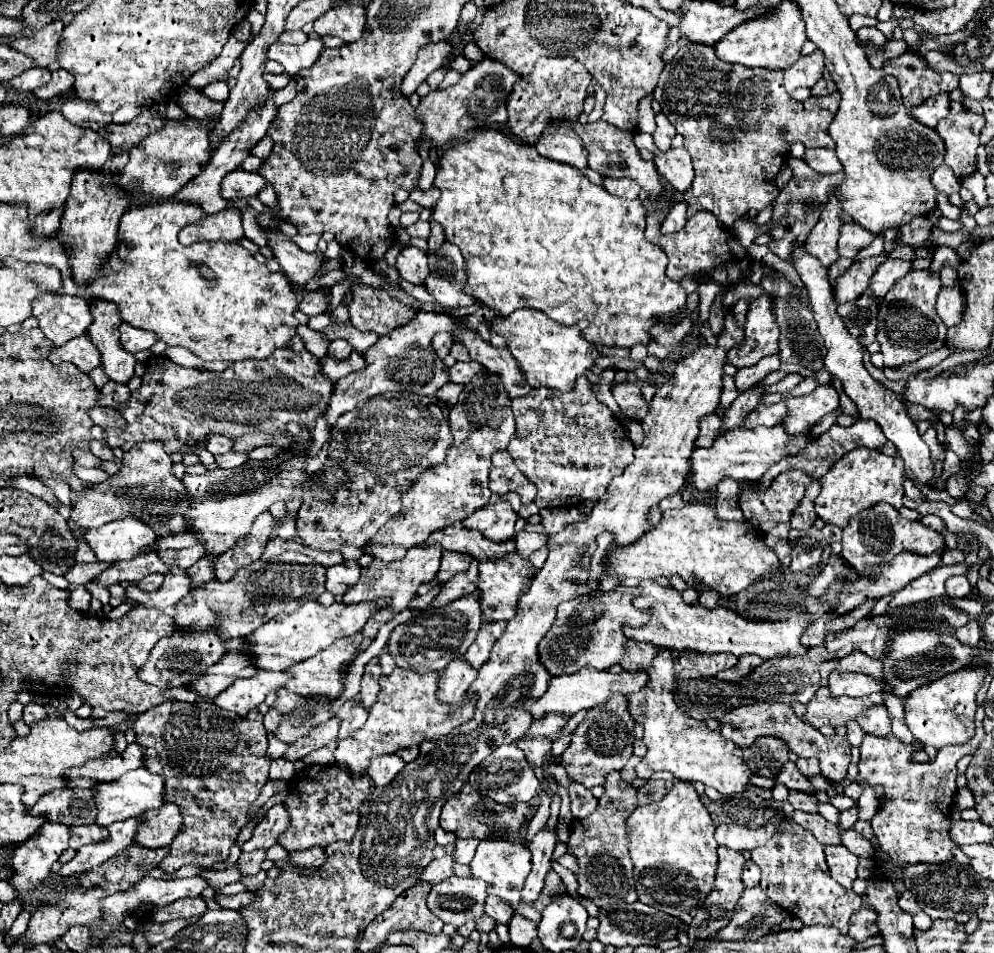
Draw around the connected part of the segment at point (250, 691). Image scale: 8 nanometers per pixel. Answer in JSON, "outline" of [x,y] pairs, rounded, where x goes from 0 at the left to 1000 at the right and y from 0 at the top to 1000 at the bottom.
{"outline":[[[260,703],[254,711],[235,716],[229,724],[219,728],[215,732],[215,739],[219,743],[237,747],[241,753],[245,753],[254,743],[258,743],[262,737],[266,737],[270,726],[282,724],[288,718],[288,711],[292,711],[292,707],[288,707],[288,705]]]}

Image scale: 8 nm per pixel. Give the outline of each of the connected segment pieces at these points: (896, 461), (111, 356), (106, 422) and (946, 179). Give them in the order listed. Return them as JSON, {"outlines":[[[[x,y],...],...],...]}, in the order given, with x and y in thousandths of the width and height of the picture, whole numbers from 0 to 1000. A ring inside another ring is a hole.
{"outlines":[[[[857,472],[845,481],[829,502],[827,506],[827,516],[819,525],[821,539],[827,544],[831,550],[839,550],[843,554],[853,552],[855,541],[861,537],[879,531],[883,527],[893,527],[901,535],[905,535],[907,523],[909,523],[909,485],[901,478],[889,478],[883,472]]],[[[93,317],[91,327],[95,332],[93,342],[89,344],[89,355],[101,369],[101,380],[105,390],[113,401],[129,403],[135,395],[137,376],[127,367],[121,367],[121,348],[119,342],[121,329],[111,317]]],[[[95,426],[95,430],[89,430],[89,437],[91,437],[91,441],[95,445],[99,445],[103,449],[105,447],[117,447],[117,449],[125,447],[125,441],[121,439],[121,432],[115,430],[115,428],[99,428],[99,426]]],[[[952,172],[944,174],[944,178],[940,178],[936,189],[938,189],[938,195],[942,199],[948,199],[952,204],[958,204],[958,201],[966,199],[966,189],[960,185],[960,180]]]]}

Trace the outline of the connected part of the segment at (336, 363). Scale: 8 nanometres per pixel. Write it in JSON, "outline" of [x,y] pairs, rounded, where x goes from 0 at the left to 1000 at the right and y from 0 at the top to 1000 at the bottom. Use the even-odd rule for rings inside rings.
{"outline":[[[354,369],[352,376],[348,376],[348,378],[338,378],[334,374],[322,376],[322,388],[334,401],[338,401],[340,397],[344,397],[346,392],[362,388],[362,384],[366,384],[366,376],[364,376],[362,369]]]}

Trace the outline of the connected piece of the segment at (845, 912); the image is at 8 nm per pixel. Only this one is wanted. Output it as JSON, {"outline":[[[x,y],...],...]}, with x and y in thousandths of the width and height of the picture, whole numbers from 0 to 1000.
{"outline":[[[789,860],[785,863],[781,875],[769,886],[763,888],[761,892],[757,892],[757,905],[763,907],[763,911],[767,913],[767,923],[765,923],[765,932],[791,957],[803,961],[811,972],[819,972],[819,970],[827,970],[827,972],[839,972],[843,974],[847,980],[853,978],[853,965],[855,961],[867,951],[867,942],[859,936],[859,934],[849,934],[843,925],[837,923],[837,919],[833,917],[833,913],[827,913],[825,909],[831,909],[829,902],[829,888],[825,888],[825,884],[821,884],[821,879],[817,877],[817,873],[809,871],[805,865],[797,863],[797,860]]]}

